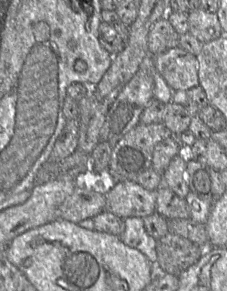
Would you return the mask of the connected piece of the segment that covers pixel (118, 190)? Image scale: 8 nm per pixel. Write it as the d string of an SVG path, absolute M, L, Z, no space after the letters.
M135 180L119 181L105 194L105 211L122 219L146 217L156 211L156 190L148 190Z

